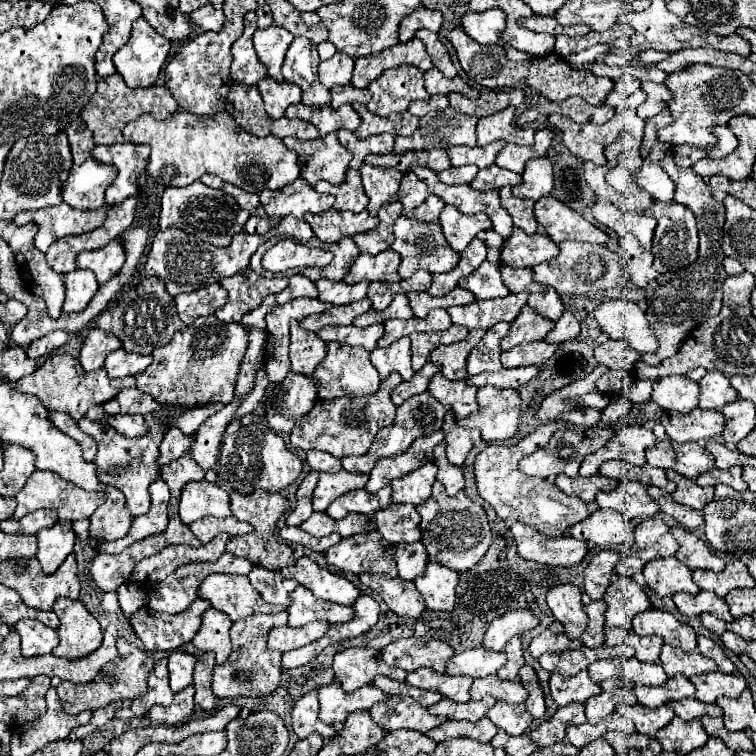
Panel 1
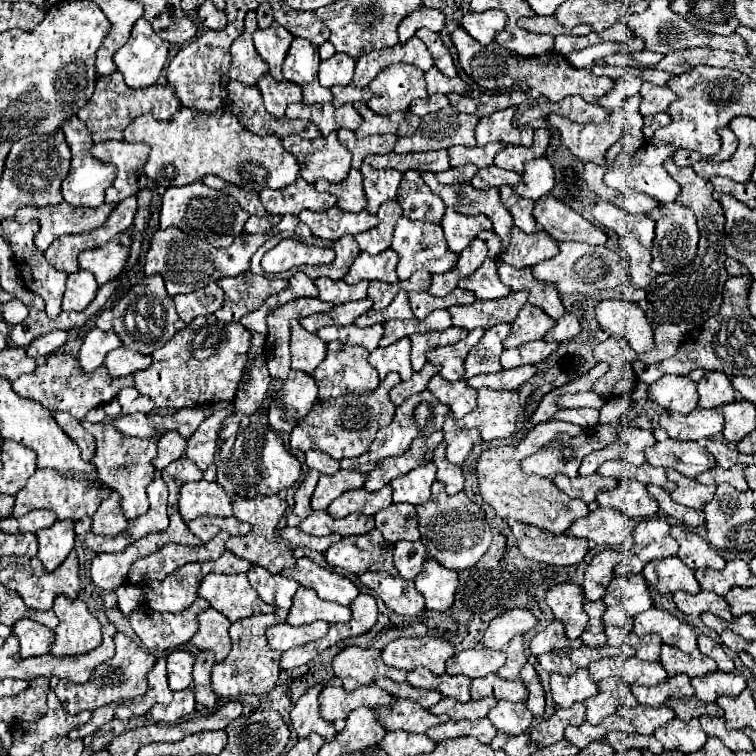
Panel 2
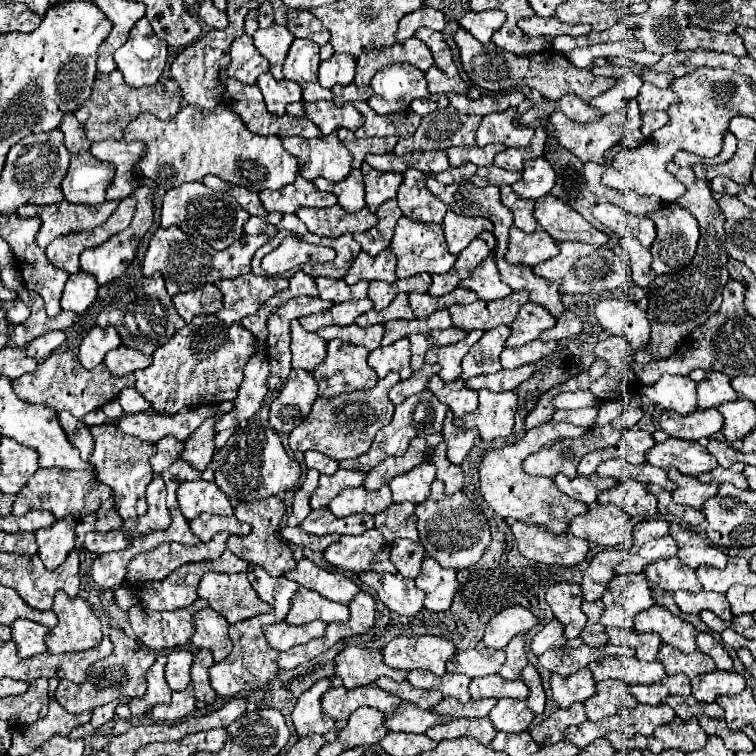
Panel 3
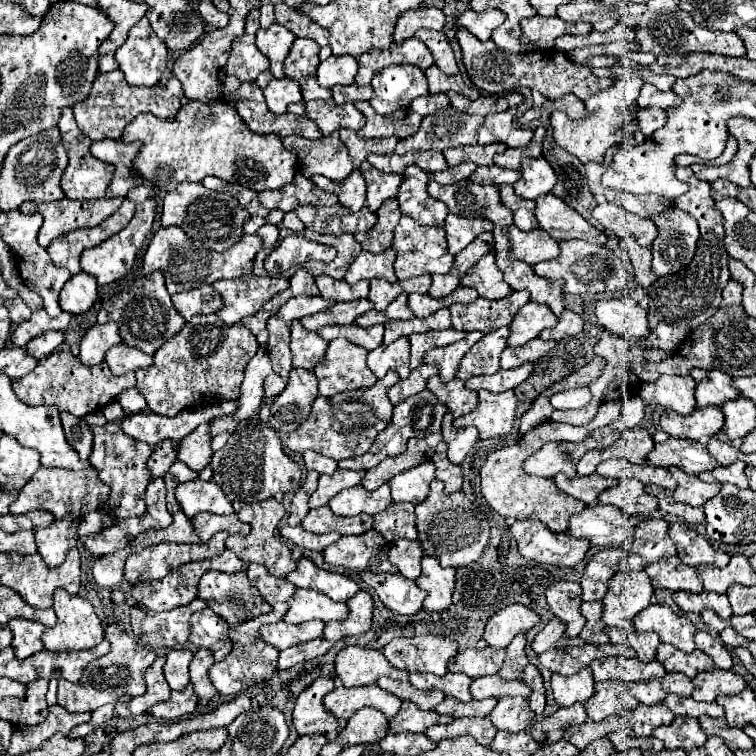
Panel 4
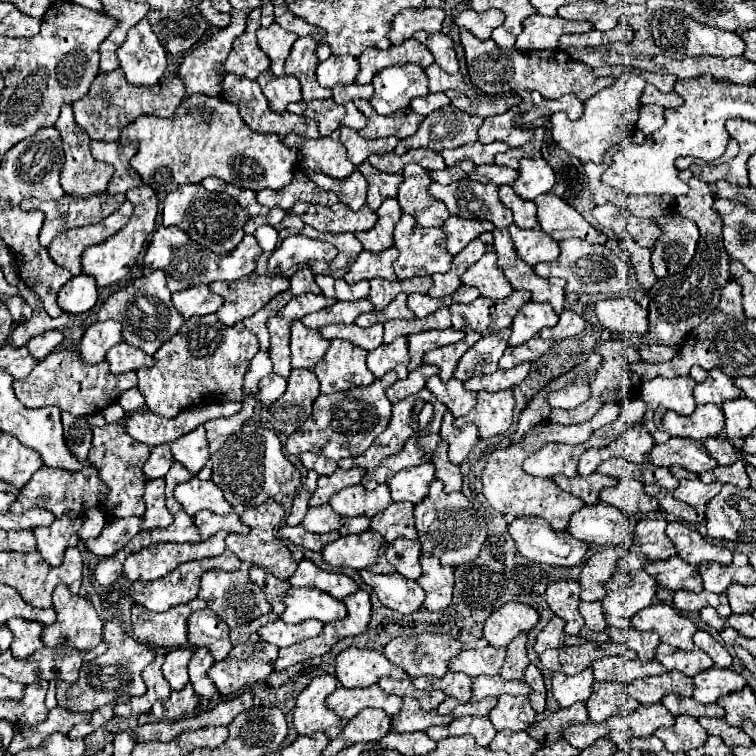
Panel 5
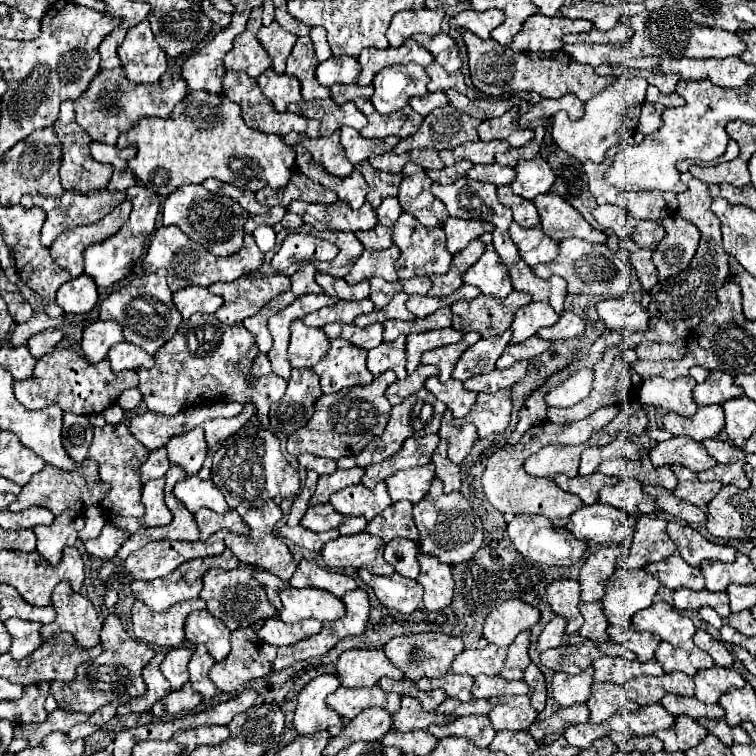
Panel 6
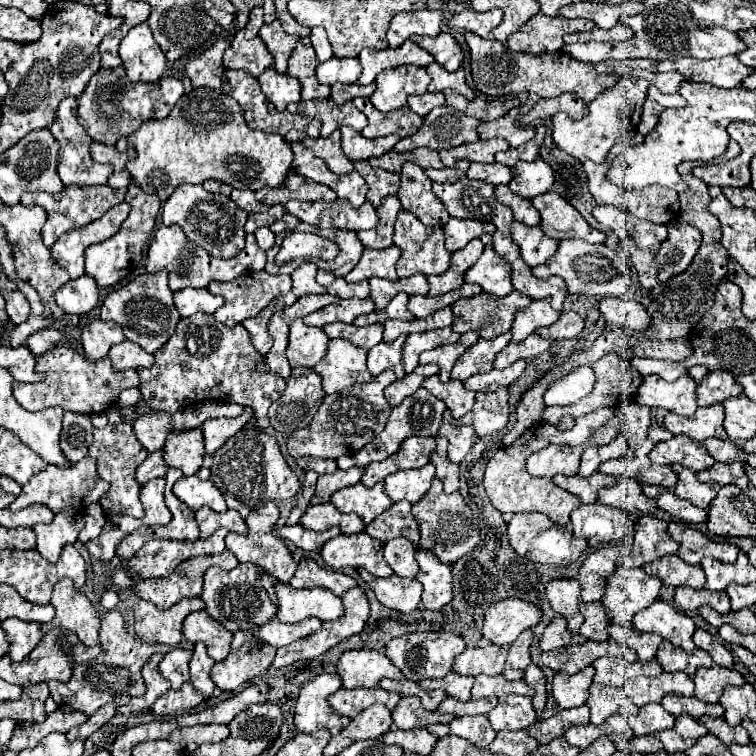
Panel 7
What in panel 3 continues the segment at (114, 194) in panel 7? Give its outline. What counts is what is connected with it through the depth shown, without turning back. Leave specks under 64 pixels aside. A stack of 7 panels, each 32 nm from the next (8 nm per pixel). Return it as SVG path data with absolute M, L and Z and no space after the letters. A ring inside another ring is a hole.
M62 200L60 204L48 204L48 206L32 206L24 204L20 206L18 214L24 218L40 216L42 228L36 236L36 242L40 248L46 248L54 238L70 232L80 230L92 230L108 220L112 212L118 208L118 200L104 200L100 204L72 204L68 200Z

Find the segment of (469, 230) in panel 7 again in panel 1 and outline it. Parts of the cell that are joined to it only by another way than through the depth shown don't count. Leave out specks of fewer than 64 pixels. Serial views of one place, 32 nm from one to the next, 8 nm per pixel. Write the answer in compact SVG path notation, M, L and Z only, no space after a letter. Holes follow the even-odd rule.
M446 206L440 216L440 224L444 228L444 236L452 250L462 252L480 230L490 230L492 222L486 214L462 214L456 212L454 206Z

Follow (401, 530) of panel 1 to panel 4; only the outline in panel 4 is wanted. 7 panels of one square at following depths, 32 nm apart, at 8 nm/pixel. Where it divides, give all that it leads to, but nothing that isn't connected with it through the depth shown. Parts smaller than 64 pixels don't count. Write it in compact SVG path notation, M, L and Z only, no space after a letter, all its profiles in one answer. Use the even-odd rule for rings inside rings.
M398 502L390 504L384 512L378 512L374 516L374 530L378 530L388 542L396 538L408 538L416 540L416 518L414 518L414 504L410 502Z

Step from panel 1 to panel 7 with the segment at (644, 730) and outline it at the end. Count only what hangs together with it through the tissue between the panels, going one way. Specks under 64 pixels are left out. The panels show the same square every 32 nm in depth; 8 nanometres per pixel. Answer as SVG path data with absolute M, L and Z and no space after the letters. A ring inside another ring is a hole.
M646 704L638 710L638 714L628 718L630 728L634 730L636 736L644 736L644 734L656 734L660 730L666 728L674 728L676 716L668 714L662 704Z

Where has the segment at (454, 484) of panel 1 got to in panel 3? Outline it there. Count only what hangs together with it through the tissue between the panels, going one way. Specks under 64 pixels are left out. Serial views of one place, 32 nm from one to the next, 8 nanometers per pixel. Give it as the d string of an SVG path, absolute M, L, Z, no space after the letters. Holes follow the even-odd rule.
M440 442L434 450L432 462L436 464L436 478L444 482L446 486L446 494L454 494L458 490L462 490L464 484L464 476L462 476L462 468L454 466L450 460L446 460L446 444Z

